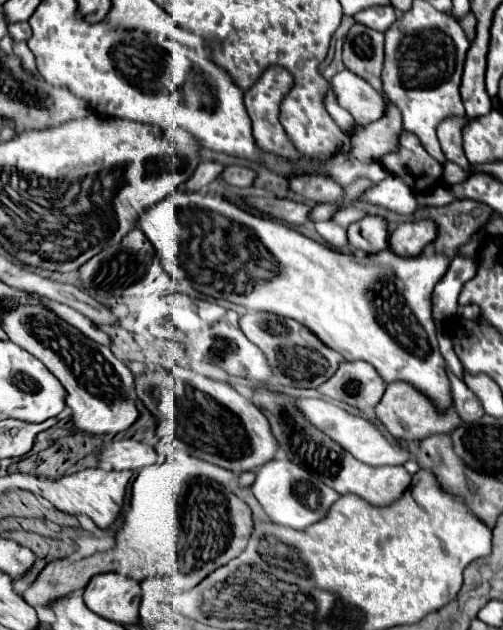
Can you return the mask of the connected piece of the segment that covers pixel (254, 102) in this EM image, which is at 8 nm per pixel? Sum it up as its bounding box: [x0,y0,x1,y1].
[244,66,302,158]

